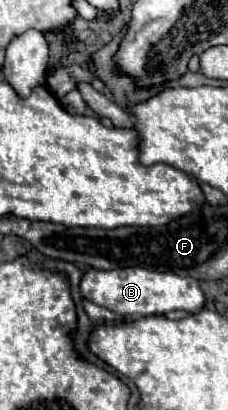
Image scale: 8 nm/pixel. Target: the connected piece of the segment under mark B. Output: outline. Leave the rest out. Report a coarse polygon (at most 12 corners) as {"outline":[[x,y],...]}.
{"outline":[[90,269],[84,299],[120,315],[198,313],[198,279]]}

